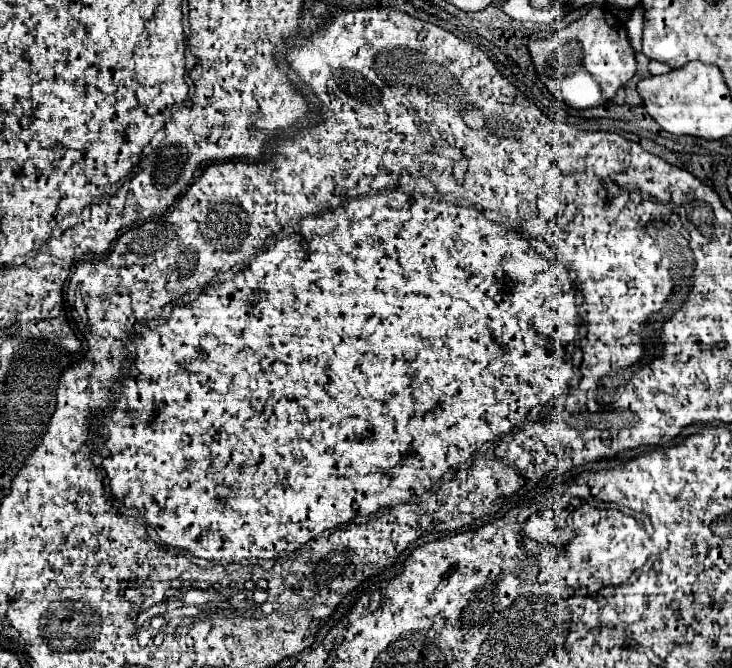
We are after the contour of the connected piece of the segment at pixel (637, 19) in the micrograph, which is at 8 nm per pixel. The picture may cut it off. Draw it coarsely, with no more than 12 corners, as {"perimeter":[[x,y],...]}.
{"perimeter":[[641,6],[631,12],[625,22],[633,50],[641,52]]}

